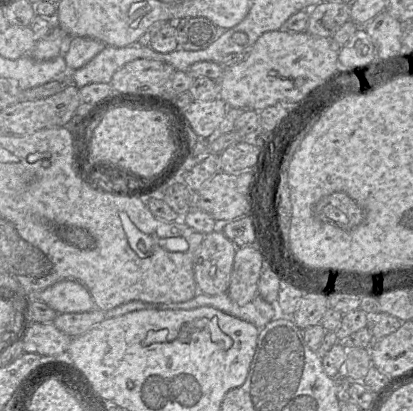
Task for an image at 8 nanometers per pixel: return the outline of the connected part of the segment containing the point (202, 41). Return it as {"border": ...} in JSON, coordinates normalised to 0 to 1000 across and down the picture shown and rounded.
{"border":[[[448,41],[421,58],[436,119],[489,122],[525,95],[525,61],[496,41]]]}

